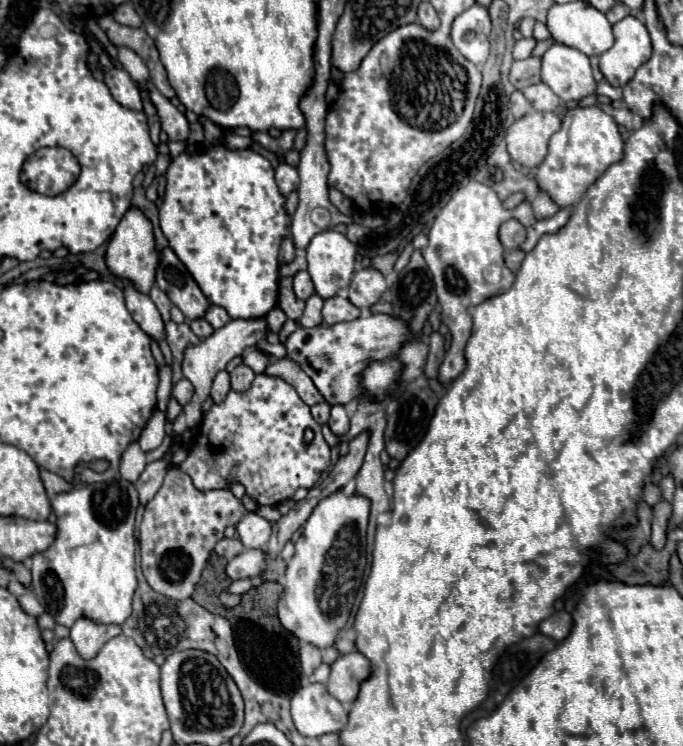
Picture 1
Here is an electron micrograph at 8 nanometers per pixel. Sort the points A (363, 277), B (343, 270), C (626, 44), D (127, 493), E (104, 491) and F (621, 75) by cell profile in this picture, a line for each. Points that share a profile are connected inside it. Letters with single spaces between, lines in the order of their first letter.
A
B
C F
D E

